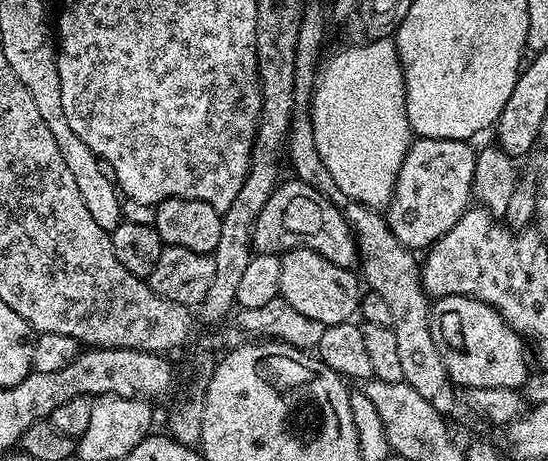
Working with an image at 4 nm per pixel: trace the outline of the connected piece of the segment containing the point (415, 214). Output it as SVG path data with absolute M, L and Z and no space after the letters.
M416 137L407 150L405 160L395 177L395 190L391 194L391 200L385 207L385 217L389 229L401 244L414 252L426 251L445 232L457 224L457 220L469 208L472 201L471 185L473 184L473 172L475 171L476 147L471 147L470 141L445 140L444 138L420 138Z

